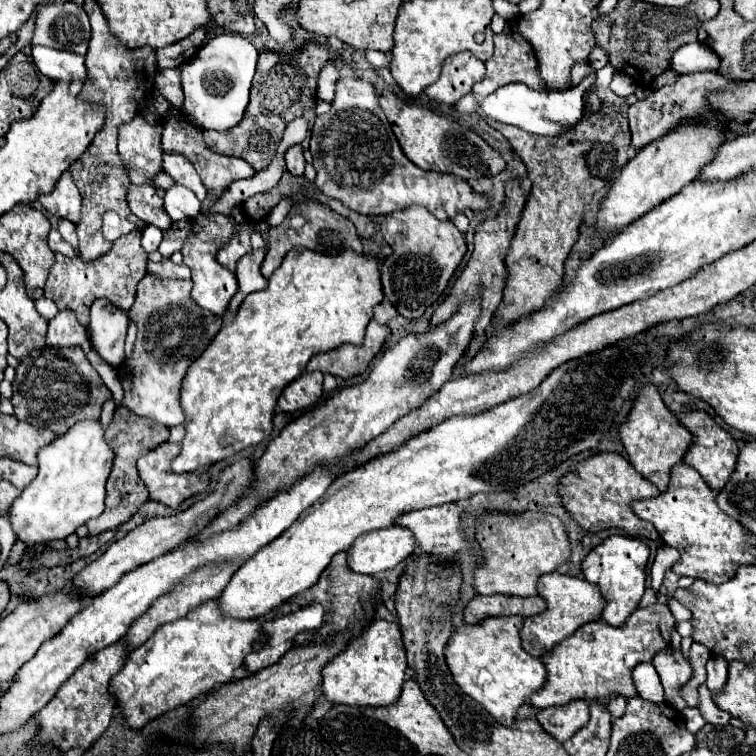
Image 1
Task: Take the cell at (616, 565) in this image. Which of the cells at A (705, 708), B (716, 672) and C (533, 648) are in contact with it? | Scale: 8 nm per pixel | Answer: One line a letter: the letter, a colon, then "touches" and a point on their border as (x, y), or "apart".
A: apart
B: apart
C: touches (600, 592)

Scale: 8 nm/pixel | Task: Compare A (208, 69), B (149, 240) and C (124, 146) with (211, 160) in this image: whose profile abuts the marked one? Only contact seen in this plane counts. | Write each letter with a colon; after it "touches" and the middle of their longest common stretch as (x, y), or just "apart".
A: touches (189, 122)
B: apart
C: touches (161, 138)

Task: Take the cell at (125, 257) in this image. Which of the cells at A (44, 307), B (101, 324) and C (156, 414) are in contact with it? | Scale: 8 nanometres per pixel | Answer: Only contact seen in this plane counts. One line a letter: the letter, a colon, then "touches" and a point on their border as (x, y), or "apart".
A: touches (53, 301)
B: touches (109, 301)
C: touches (136, 292)

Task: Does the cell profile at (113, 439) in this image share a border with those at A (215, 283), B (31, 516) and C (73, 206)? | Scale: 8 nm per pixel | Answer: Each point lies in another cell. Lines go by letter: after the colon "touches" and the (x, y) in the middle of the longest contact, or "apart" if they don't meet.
A: apart
B: touches (107, 476)
C: apart

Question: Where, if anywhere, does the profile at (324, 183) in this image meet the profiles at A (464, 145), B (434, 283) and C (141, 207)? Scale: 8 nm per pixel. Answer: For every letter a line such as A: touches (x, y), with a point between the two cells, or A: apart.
A: touches (403, 150)
B: touches (424, 208)
C: apart

